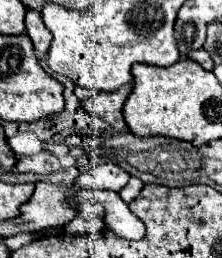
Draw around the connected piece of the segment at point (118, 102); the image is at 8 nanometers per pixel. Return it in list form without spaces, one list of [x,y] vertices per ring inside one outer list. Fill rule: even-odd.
[[[124,84],[122,88],[118,88],[114,92],[94,92],[88,100],[82,102],[82,106],[84,106],[84,110],[88,110],[90,116],[102,118],[116,132],[124,132],[126,122],[122,118],[122,106],[124,106],[130,90],[132,90],[132,84]]]

